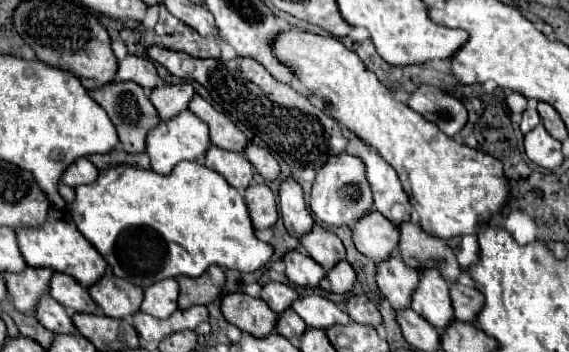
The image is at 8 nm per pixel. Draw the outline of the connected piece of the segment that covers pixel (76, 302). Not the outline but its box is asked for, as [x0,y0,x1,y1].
[49,272,97,312]

